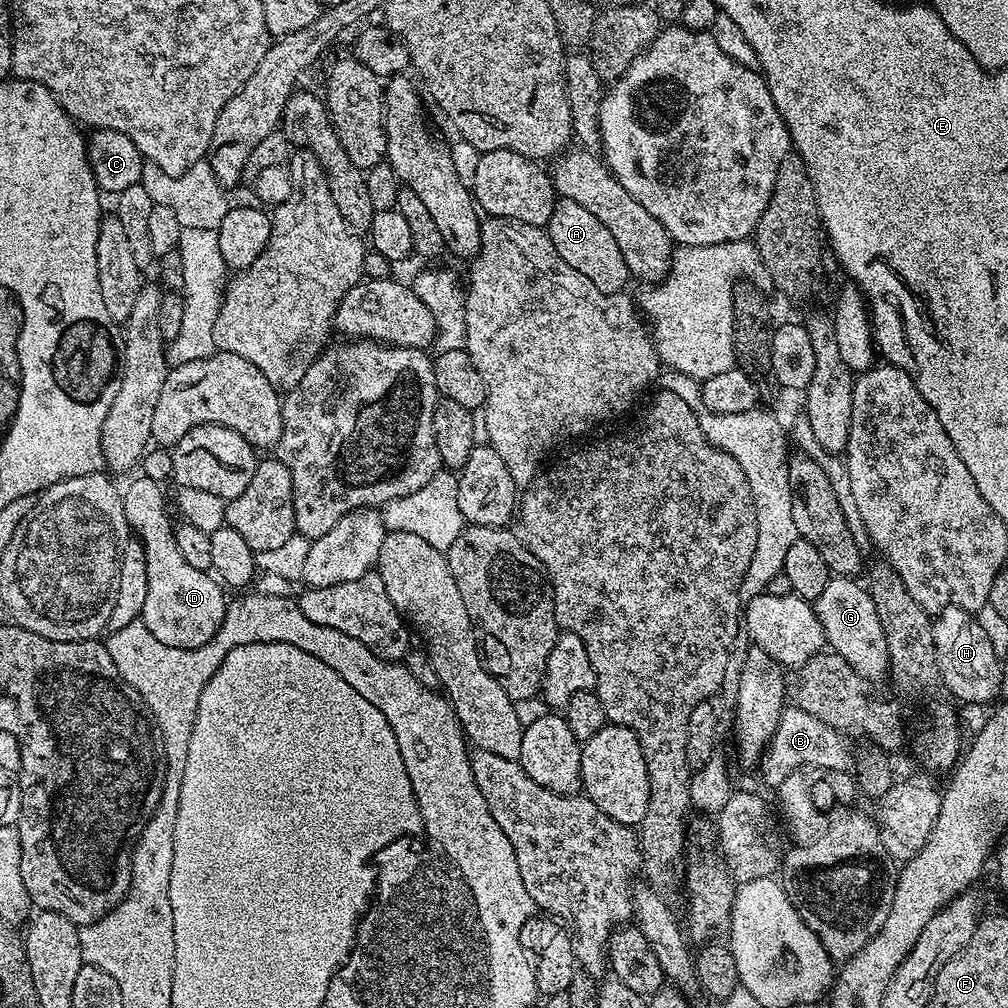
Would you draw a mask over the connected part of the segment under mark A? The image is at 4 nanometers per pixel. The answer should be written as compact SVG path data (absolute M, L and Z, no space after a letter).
M557 199L554 214L550 214L550 222L546 226L550 242L554 242L554 250L566 262L566 266L574 266L582 278L590 278L594 286L603 292L624 292L630 283L628 267L622 262L622 250L618 250L618 242L610 235L610 230L590 214L590 210L578 206L578 202Z

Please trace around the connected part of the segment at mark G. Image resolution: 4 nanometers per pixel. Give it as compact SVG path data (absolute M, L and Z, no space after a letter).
M832 576L826 582L822 594L818 594L814 607L818 622L822 622L827 647L831 651L846 658L846 662L850 662L850 666L854 666L862 678L880 682L883 681L883 676L889 675L886 630L882 630L882 622L878 622L872 595L859 579Z

